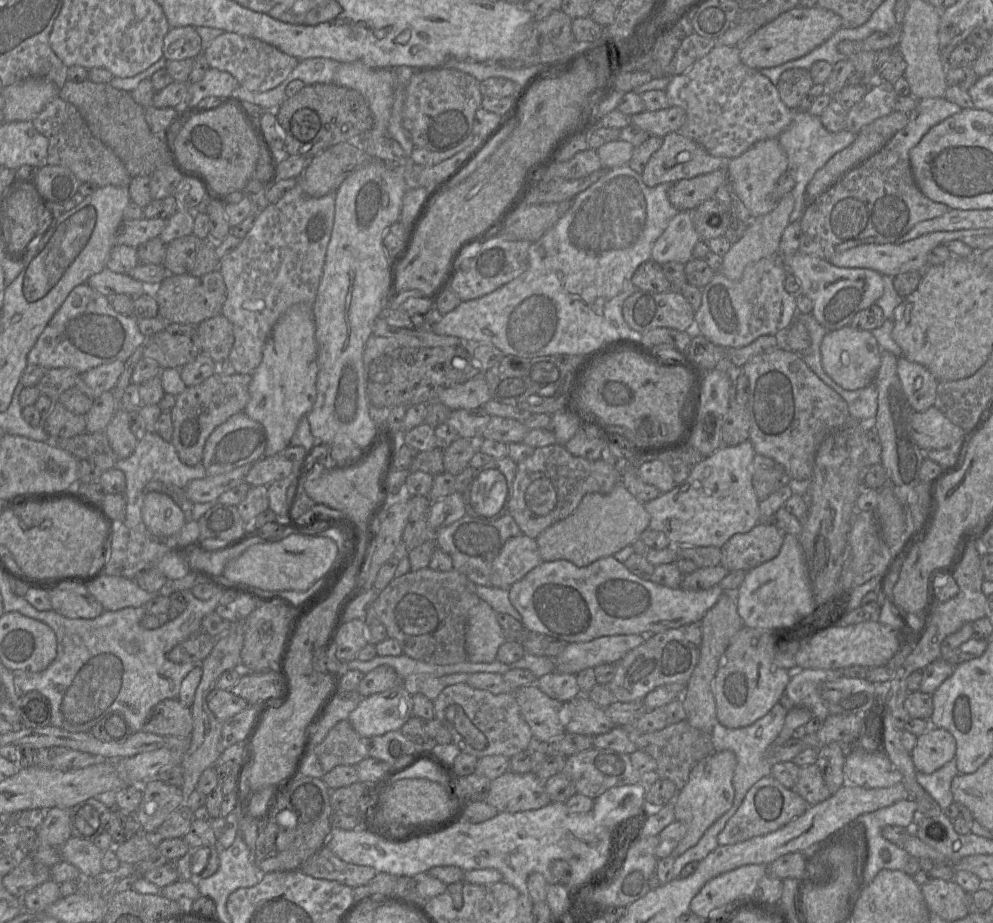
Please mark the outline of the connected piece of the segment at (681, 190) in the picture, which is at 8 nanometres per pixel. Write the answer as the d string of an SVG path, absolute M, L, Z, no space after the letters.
M724 167L708 174L699 175L691 179L682 179L675 182L668 191L670 203L678 211L692 211L705 200L713 198L717 189L728 184L728 173Z

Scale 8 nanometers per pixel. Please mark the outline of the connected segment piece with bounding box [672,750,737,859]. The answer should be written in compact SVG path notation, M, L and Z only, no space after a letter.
M715 751L692 769L688 783L678 792L673 801L675 821L687 827L685 837L672 852L675 859L695 846L706 830L731 808L735 796L732 779L736 763L736 756L733 752Z

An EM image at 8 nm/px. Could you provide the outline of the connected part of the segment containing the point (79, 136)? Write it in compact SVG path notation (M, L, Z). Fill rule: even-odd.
M59 96L46 104L44 109L32 120L35 129L48 141L46 164L68 168L81 182L91 182L98 187L113 185L129 187L131 175L118 156L90 131L78 109Z

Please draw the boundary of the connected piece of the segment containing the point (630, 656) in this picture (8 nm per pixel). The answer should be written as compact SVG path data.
M691 623L653 634L616 662L616 673L607 684L619 702L643 700L652 690L669 684L686 687L698 664L702 645L701 623Z

